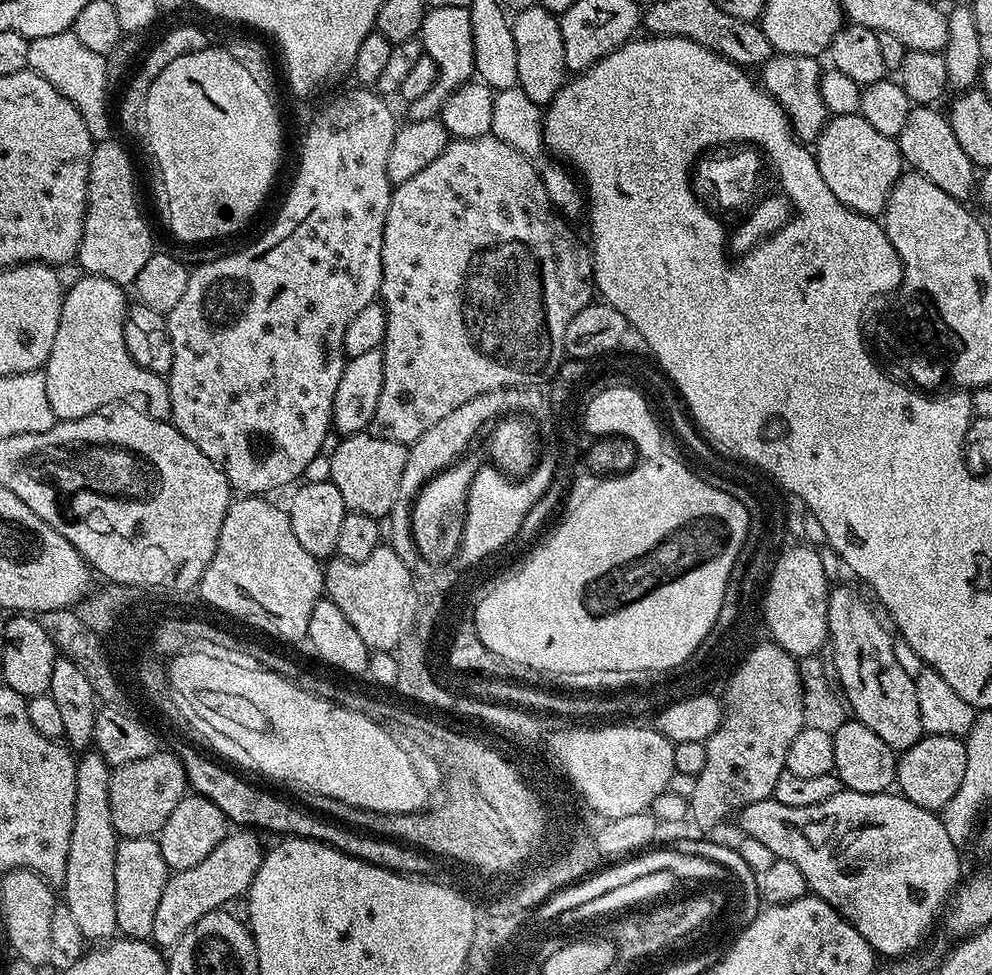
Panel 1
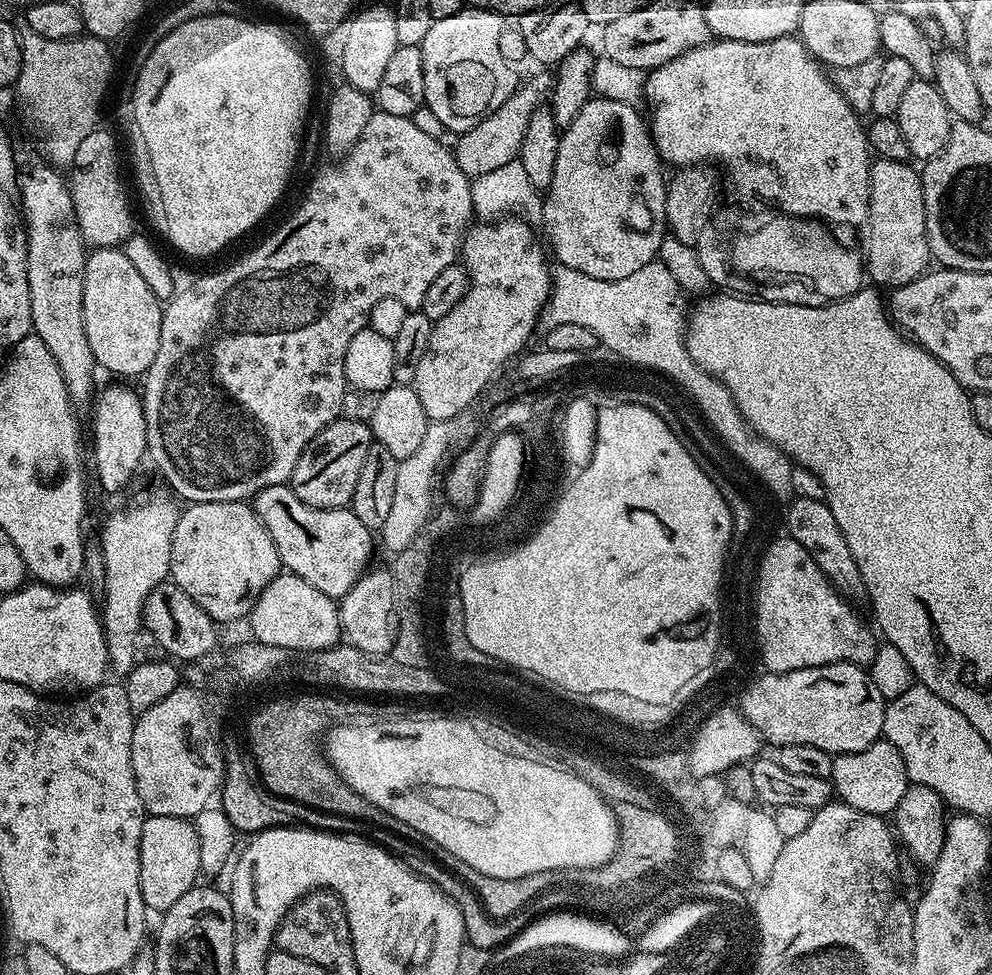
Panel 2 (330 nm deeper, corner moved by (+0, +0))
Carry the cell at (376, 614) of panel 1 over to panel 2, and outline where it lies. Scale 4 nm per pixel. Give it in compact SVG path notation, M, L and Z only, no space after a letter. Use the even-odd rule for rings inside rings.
M279 484L257 494L254 511L270 534L281 565L291 575L322 590L322 594L343 597L369 567L374 532L358 522L351 507L315 508L297 498L288 484Z

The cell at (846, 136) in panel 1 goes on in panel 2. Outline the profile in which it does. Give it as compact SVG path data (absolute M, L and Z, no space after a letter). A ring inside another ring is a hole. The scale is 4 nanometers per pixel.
M885 158L877 159L872 166L866 225L866 276L873 285L884 290L901 288L914 282L924 275L930 264L921 173L908 166L911 165Z

